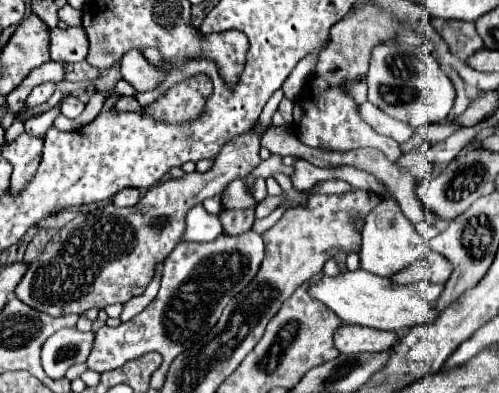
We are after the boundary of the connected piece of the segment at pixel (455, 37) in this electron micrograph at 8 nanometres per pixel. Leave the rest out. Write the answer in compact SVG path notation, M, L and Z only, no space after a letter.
M433 19L435 31L449 43L451 51L457 53L457 57L467 59L481 51L483 39L475 31L475 23L463 23L455 19Z

